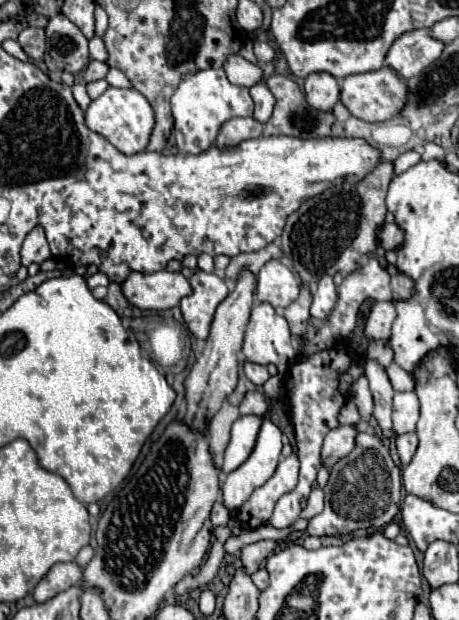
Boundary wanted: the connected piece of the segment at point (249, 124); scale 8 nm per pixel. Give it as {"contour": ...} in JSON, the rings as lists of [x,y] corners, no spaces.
{"contour":[[[235,117],[235,119],[227,121],[227,125],[223,125],[215,145],[219,149],[237,147],[239,143],[243,143],[247,139],[261,137],[261,129],[263,129],[263,125],[257,123],[253,117]]]}

